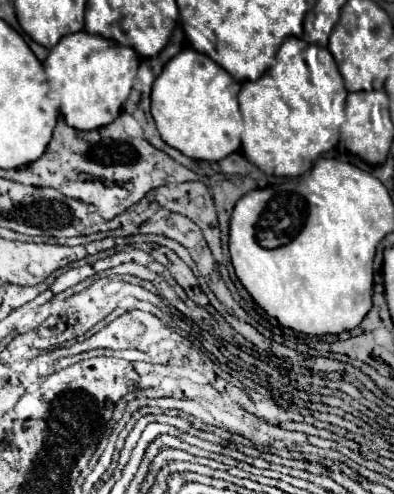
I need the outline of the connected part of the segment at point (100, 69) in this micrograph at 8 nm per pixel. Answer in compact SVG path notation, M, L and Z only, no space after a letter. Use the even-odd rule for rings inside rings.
M87 31L65 35L45 59L45 73L51 89L59 93L61 113L73 129L91 131L109 125L127 101L137 69L139 55L117 41L105 39L101 35L89 35Z

